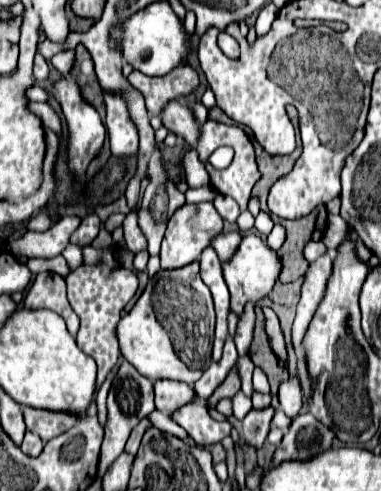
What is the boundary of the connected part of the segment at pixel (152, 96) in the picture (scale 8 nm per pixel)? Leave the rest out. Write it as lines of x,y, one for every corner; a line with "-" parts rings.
190,64
176,68
176,72
170,72
168,76
146,76
140,70
134,70
128,80
144,94
146,108
159,115
170,100
188,96
200,86
200,76

